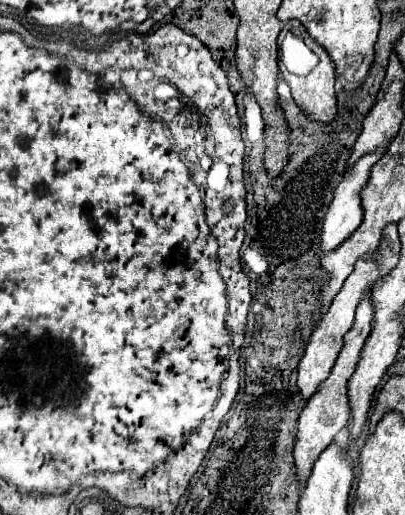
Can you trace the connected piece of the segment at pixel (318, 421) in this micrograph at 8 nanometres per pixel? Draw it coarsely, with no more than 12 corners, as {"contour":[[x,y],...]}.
{"contour":[[356,308],[330,376],[300,414],[294,458],[308,480],[318,452],[348,424],[346,384],[374,324]]}

